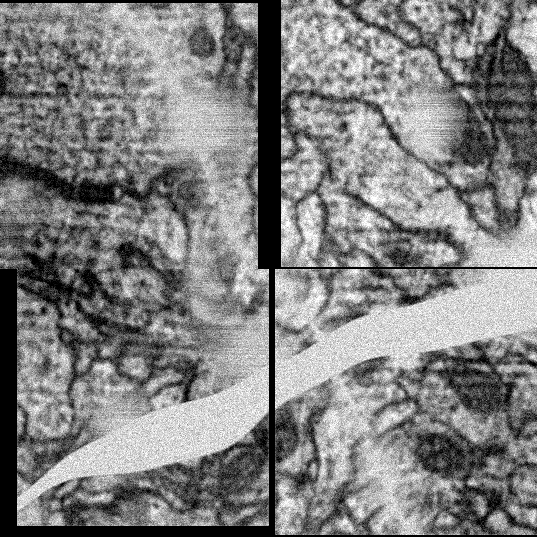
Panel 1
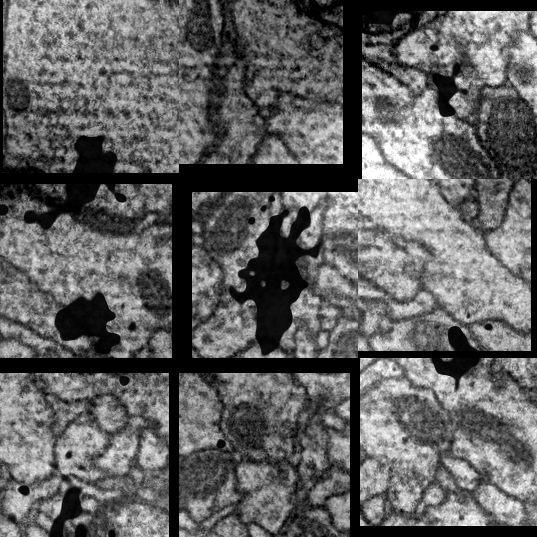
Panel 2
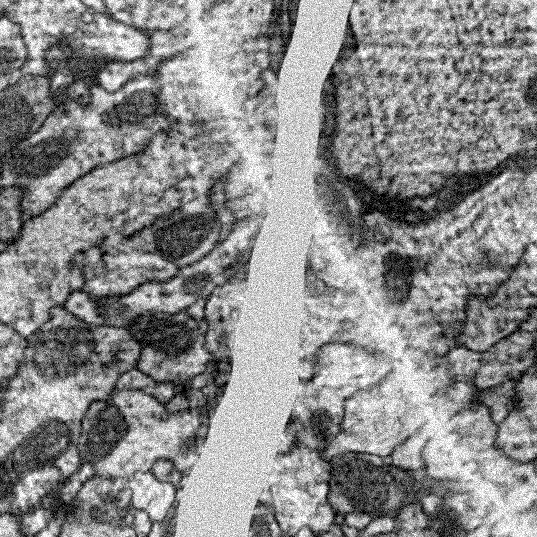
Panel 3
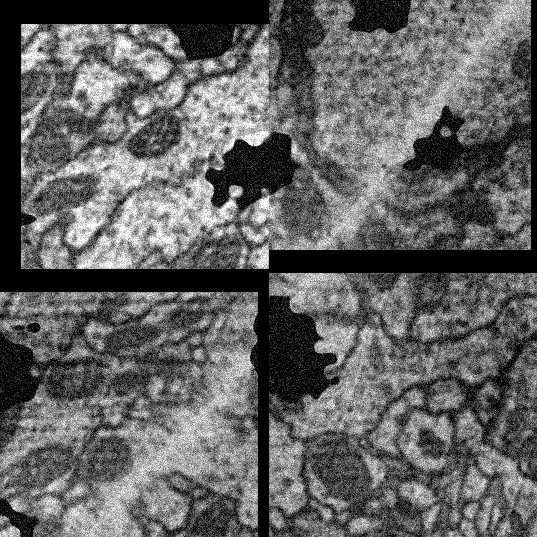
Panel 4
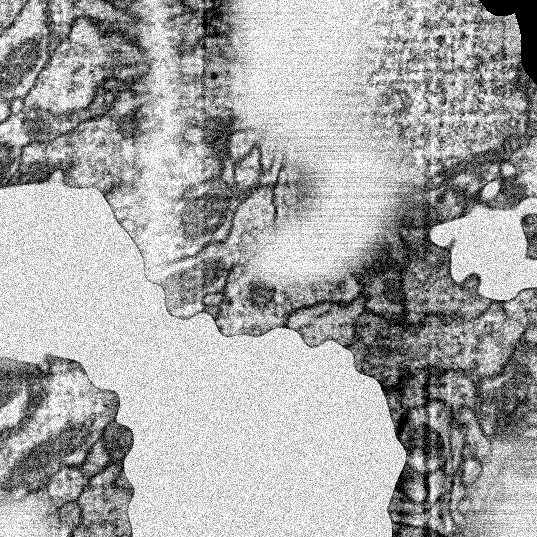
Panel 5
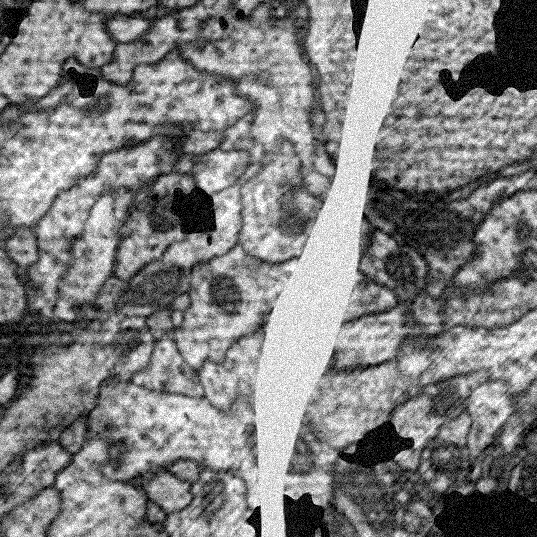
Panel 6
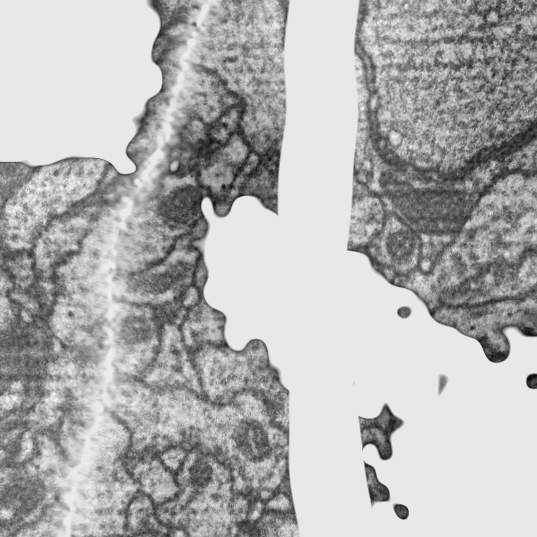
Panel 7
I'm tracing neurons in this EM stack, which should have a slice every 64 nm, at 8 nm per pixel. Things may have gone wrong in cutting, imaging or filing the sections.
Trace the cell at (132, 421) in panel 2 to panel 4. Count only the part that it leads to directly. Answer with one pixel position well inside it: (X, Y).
(427, 442)

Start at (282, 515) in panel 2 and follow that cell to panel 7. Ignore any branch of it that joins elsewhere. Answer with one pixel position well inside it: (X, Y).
(257, 452)

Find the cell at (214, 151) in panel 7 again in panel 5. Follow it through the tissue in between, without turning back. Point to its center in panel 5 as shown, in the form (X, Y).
(249, 172)

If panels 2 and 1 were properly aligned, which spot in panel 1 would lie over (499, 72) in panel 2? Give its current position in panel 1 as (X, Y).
(494, 25)

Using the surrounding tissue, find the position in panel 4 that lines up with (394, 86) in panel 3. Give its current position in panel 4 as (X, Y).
(363, 78)

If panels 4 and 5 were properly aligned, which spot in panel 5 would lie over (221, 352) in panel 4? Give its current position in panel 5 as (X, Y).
(237, 311)

